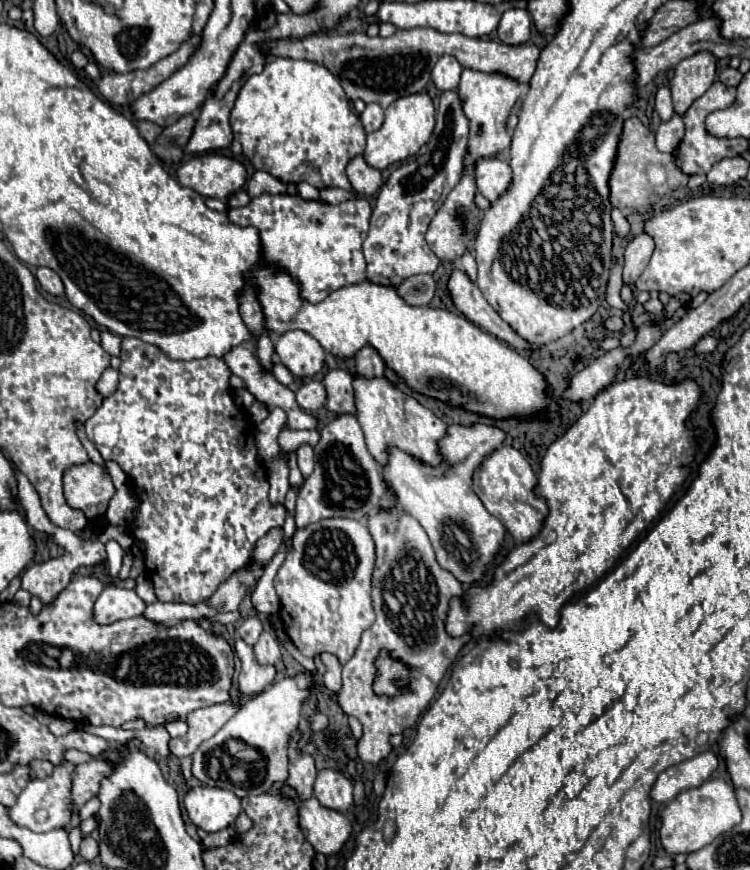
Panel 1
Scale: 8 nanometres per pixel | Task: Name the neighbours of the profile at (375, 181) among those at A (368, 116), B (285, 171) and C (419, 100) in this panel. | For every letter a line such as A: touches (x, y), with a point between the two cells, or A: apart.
A: apart
B: touches (348, 177)
C: touches (370, 165)

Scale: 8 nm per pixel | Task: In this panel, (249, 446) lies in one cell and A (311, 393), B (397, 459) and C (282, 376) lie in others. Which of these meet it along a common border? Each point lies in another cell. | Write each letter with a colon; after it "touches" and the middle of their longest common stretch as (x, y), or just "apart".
A: apart
B: apart
C: apart

